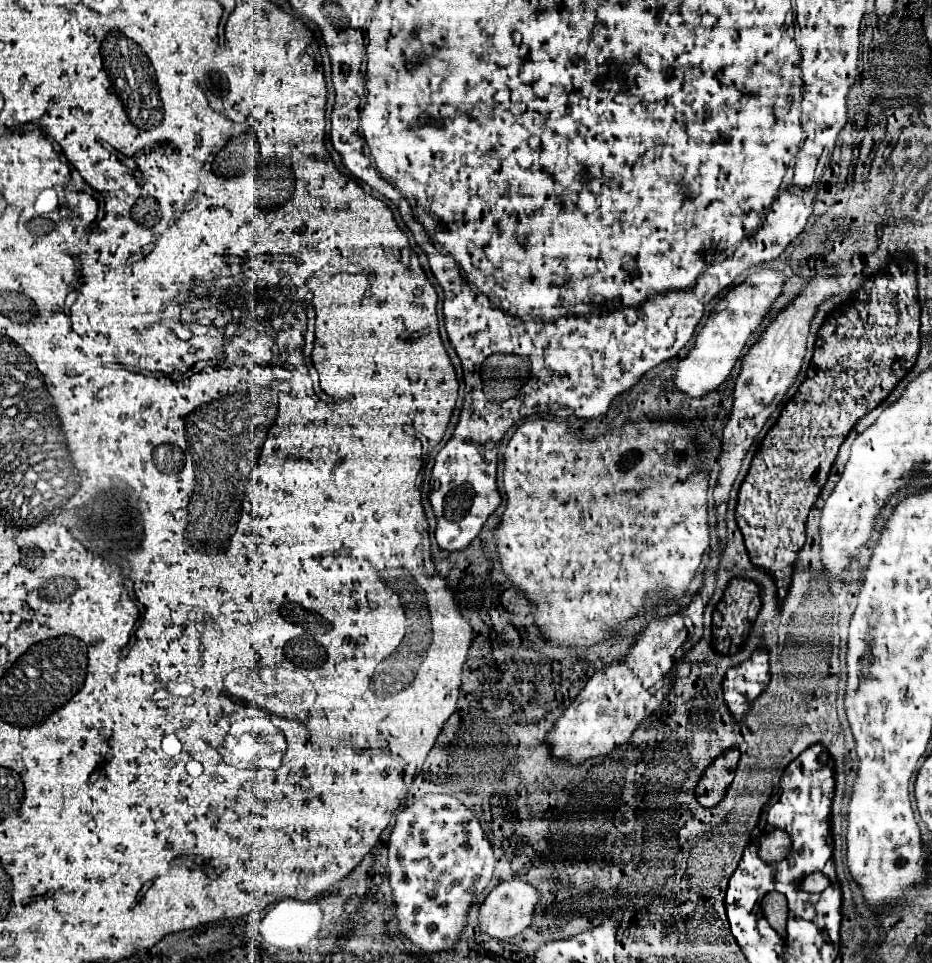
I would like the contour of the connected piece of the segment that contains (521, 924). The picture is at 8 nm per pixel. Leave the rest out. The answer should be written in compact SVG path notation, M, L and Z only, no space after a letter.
M516 879L504 881L486 895L484 903L478 903L478 929L480 933L492 939L510 939L522 933L530 925L536 903L538 903L538 891L532 885Z

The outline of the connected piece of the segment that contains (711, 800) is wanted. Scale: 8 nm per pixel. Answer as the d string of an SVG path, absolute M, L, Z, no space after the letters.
M730 749L702 773L702 779L696 785L696 801L702 807L716 807L724 799L726 789L734 779L738 757L738 749Z

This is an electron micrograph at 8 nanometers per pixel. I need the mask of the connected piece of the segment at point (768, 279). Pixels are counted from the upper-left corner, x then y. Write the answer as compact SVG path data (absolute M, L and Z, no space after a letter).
M762 269L758 273L748 275L744 279L744 283L734 285L718 301L718 307L712 311L704 329L698 333L694 347L690 349L686 359L682 359L678 363L678 369L674 373L674 385L690 397L704 397L708 391L718 389L720 383L732 371L734 363L738 361L748 335L760 325L760 321L768 313L772 301L782 293L784 281L786 281L784 273L780 273L776 269Z

